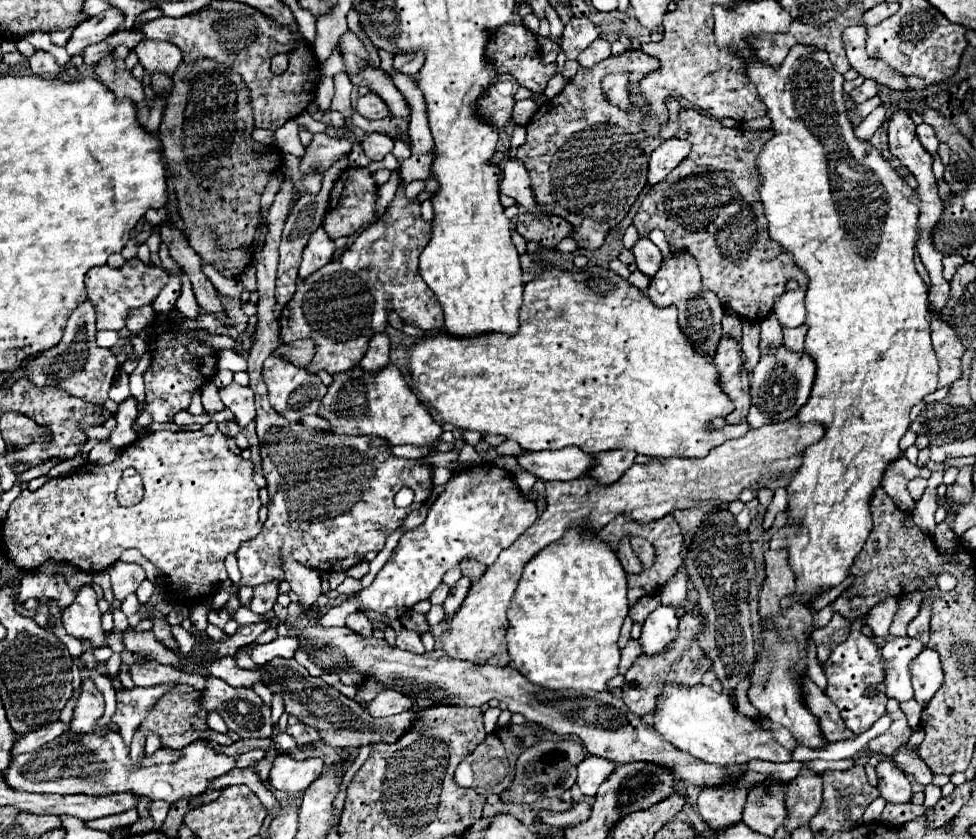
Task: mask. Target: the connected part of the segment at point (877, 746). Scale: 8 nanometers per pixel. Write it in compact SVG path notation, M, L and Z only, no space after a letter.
M888 700L888 716L892 718L890 728L868 742L870 750L876 752L882 758L892 758L894 752L908 742L910 738L910 726L906 722L906 716L900 710L900 704L896 700Z

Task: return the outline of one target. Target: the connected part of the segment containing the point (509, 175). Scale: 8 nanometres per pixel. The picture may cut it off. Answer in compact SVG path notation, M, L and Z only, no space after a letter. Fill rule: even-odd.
M507 159L504 167L504 179L500 182L500 194L515 198L530 212L540 214L540 206L536 204L530 188L530 178L520 160Z

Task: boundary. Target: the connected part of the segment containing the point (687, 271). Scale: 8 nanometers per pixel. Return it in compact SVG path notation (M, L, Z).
M672 250L670 256L662 260L660 270L656 272L656 276L650 282L648 298L660 308L674 304L680 312L680 326L682 326L684 334L692 342L696 342L700 352L704 352L706 356L714 356L716 346L718 346L720 336L722 336L720 320L724 316L724 306L720 304L720 300L714 292L702 288L702 278L700 278L698 264L696 264L696 258L690 252Z

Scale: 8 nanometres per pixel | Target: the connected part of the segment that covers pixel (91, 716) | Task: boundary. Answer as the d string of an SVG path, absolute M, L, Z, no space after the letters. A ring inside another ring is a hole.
M78 658L78 668L82 676L82 692L74 708L74 718L72 718L72 732L84 734L84 732L94 732L96 720L104 714L104 696L92 682L92 676L86 668L86 664Z

